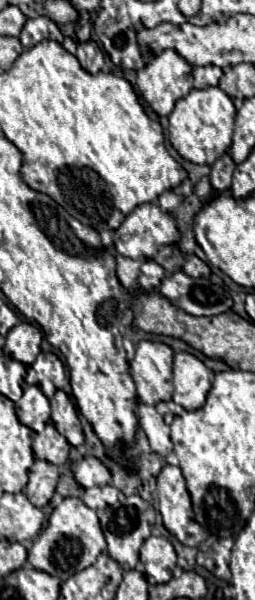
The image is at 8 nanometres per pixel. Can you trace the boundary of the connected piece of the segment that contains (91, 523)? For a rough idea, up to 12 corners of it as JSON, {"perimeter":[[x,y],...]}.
{"perimeter":[[67,497],[27,561],[63,579],[105,551],[97,513]]}

